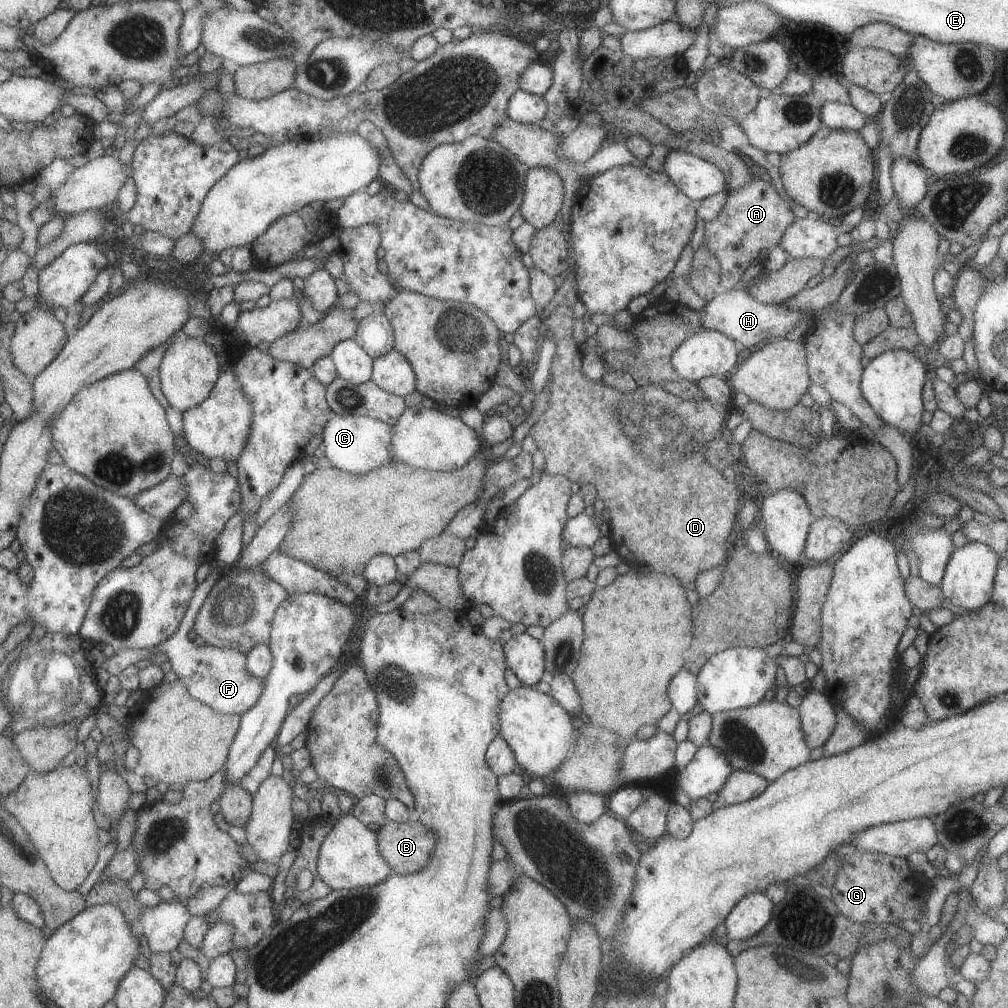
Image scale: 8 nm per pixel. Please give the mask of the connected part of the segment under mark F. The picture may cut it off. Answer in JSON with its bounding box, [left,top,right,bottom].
[157,562,264,715]

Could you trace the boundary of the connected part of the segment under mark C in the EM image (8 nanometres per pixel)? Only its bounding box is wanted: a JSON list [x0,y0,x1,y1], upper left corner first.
[322,415,392,474]

